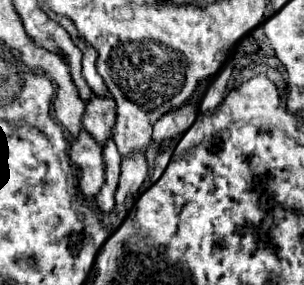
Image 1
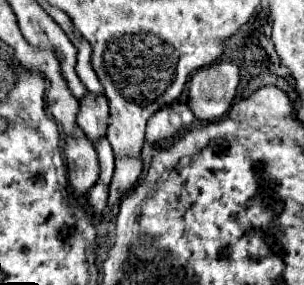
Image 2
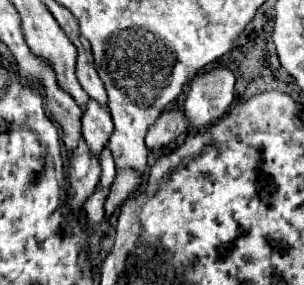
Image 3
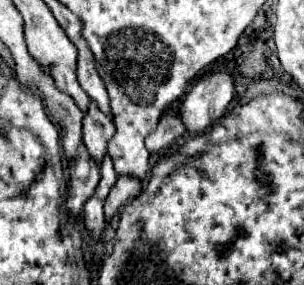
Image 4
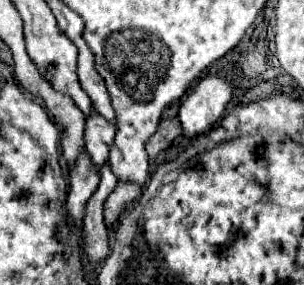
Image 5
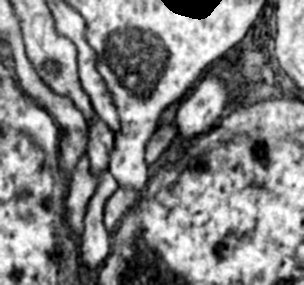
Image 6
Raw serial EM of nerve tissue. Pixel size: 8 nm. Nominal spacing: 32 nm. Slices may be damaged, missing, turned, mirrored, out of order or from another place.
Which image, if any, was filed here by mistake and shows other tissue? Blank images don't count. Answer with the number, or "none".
none

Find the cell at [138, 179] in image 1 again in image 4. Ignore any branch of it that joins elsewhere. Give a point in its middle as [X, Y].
[127, 188]

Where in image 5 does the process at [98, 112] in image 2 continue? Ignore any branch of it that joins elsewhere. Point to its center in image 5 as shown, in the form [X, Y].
[100, 135]

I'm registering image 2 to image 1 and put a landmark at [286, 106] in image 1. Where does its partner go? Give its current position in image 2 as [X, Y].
[296, 114]

